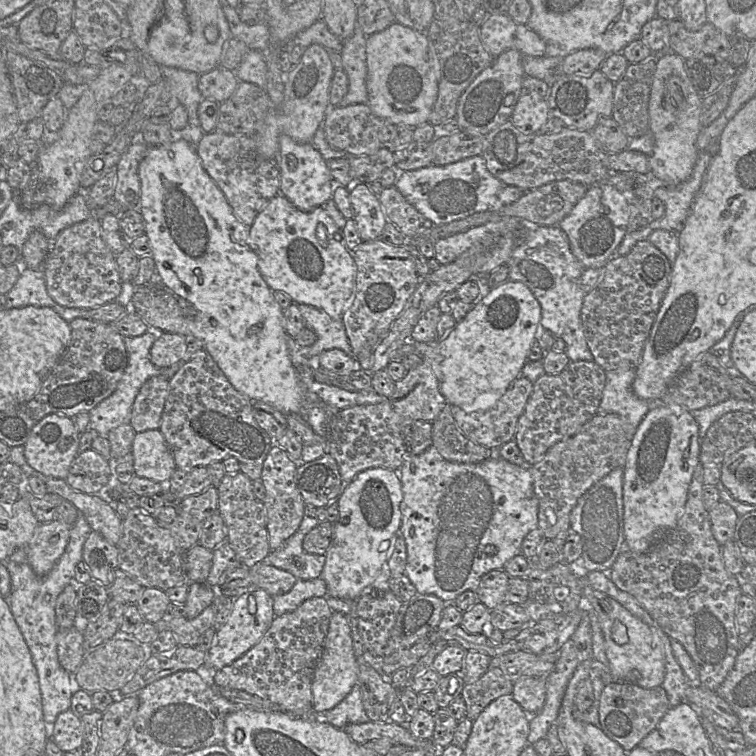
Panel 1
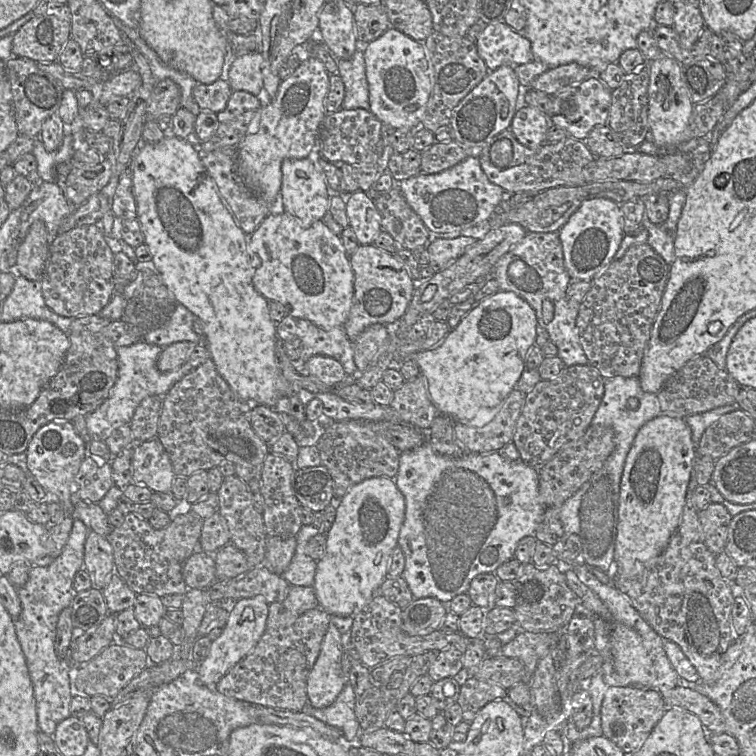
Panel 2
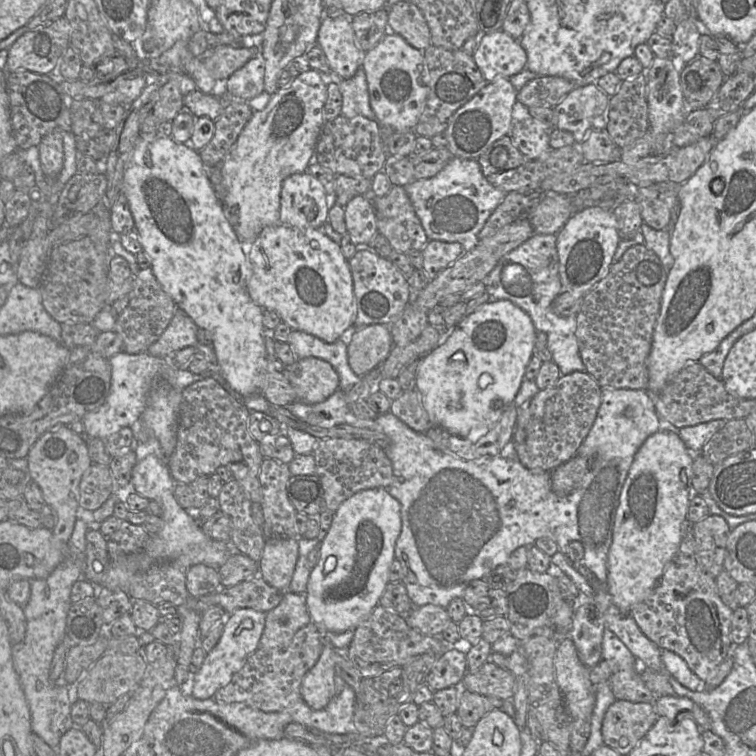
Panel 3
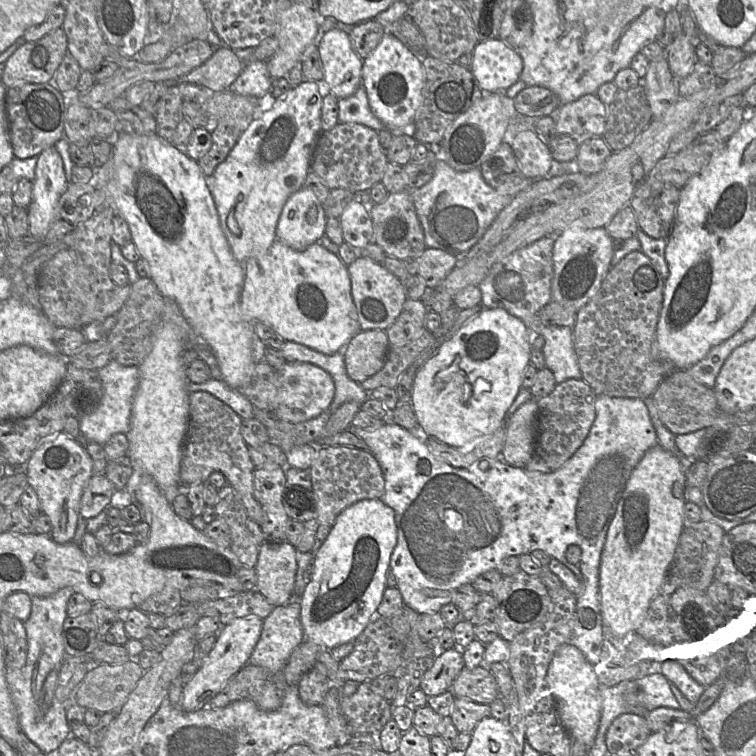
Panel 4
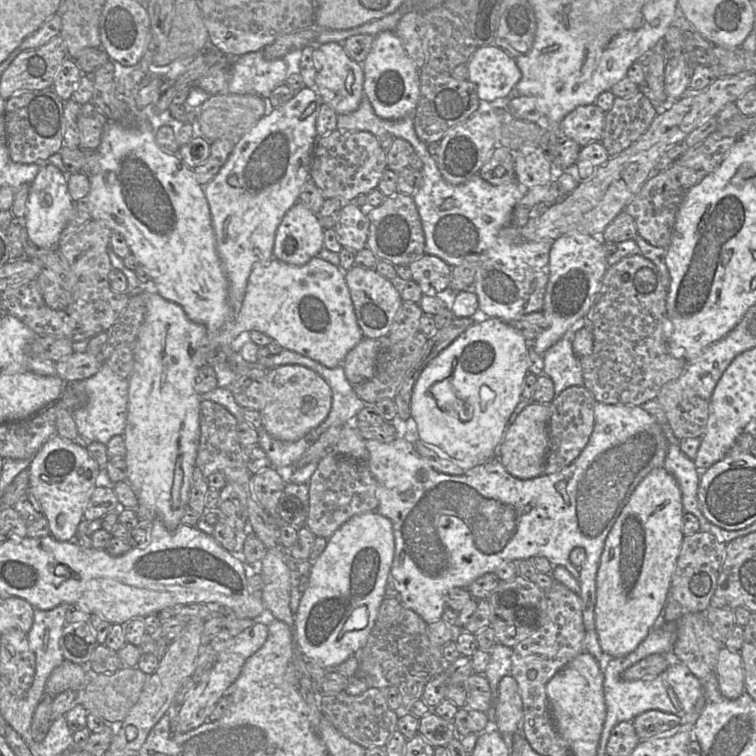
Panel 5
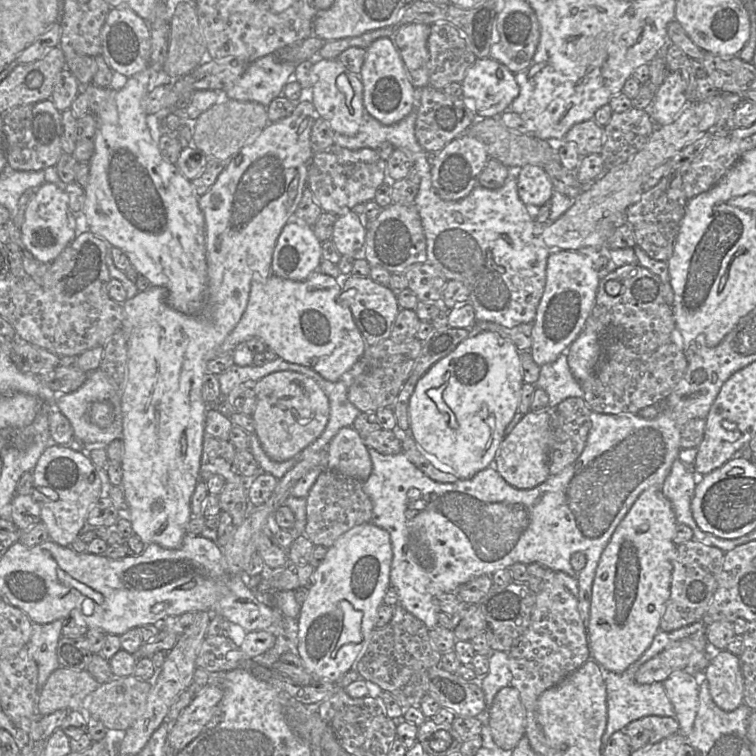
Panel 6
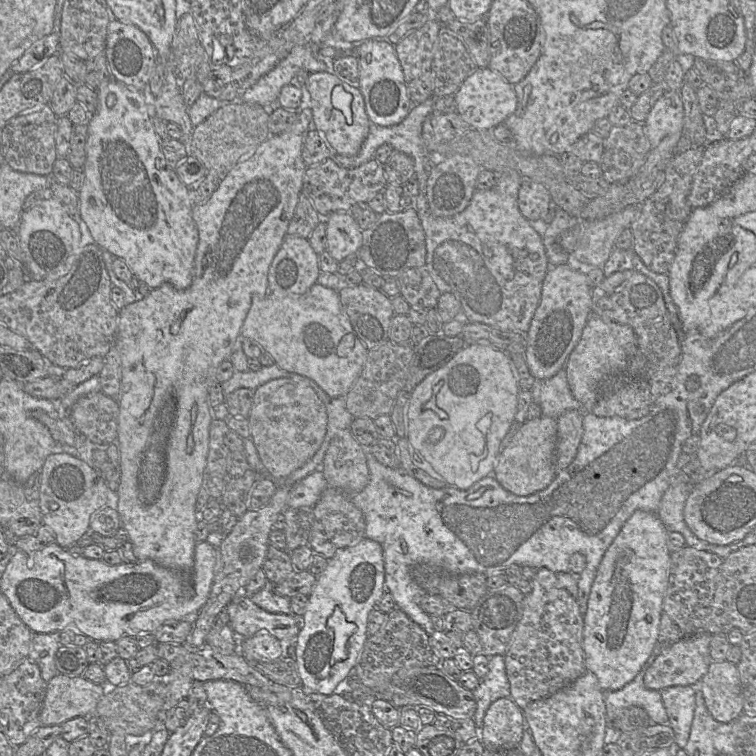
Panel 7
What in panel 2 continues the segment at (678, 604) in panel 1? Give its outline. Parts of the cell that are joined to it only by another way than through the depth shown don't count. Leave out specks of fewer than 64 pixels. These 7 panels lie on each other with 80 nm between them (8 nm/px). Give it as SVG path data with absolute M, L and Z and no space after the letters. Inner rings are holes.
M693 471L679 527L662 554L654 559L654 563L642 575L637 575L634 578L617 578L616 576L609 578L621 593L630 598L632 605L657 634L680 647L697 670L700 680L704 684L712 684L721 678L719 677L719 666L723 656L729 647L737 639L740 639L736 635L733 624L735 598L740 594L736 593L735 584L721 575L716 566L717 556L704 543L699 511L693 504L693 492L697 486Z

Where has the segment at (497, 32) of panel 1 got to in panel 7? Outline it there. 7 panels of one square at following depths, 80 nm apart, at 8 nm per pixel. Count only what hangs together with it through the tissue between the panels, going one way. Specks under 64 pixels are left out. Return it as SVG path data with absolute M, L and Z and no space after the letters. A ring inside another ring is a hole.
M477 68L455 93L457 113L470 129L491 130L511 116L517 106L514 85L510 84L500 73L486 68Z

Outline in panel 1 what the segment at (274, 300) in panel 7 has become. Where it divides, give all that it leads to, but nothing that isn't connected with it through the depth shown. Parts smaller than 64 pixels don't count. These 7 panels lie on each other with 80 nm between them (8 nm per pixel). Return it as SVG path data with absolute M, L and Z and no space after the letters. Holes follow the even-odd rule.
M279 193L275 197L273 197L269 201L269 203L265 206L265 208L257 215L249 231L250 231L249 245L257 256L259 272L262 278L264 279L264 281L266 282L266 284L269 286L269 288L272 291L282 291L287 295L289 295L293 302L299 305L306 304L321 309L334 319L342 318L343 313L351 305L355 297L355 280L357 275L357 266L355 264L352 252L350 252L346 247L343 230L340 229L335 224L335 222L327 214L323 206L317 207L310 212L304 212L297 209L286 197L284 197L281 193ZM320 226L325 227L325 232L326 232L325 241L319 241L316 236L316 230Z

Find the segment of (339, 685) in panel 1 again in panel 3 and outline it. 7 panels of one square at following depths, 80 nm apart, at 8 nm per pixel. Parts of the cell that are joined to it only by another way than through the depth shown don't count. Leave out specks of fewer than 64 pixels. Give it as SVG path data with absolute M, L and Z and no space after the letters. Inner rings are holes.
M325 641L323 649L321 651L320 657L316 664L306 673L302 680L301 684L301 697L302 700L313 710L321 710L328 705L328 703L333 699L335 696L335 661L336 655L338 652L345 652L345 651L338 651L329 641Z

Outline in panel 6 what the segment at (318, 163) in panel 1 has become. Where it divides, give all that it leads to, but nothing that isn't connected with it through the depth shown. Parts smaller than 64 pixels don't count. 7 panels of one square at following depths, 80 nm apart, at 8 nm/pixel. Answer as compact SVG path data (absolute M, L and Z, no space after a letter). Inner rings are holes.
M289 221L283 227L272 255L272 275L293 281L304 281L317 271L321 261L322 243L314 234L313 227Z

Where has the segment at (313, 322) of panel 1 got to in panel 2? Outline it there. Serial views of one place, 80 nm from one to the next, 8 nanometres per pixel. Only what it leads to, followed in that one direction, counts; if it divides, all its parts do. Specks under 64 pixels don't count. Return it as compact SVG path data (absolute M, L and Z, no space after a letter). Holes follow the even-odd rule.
M297 319L296 336L302 344L300 357L294 363L297 373L304 369L308 359L315 355L322 355L339 361L348 376L359 374L354 362L353 346L343 326L325 330L308 320Z

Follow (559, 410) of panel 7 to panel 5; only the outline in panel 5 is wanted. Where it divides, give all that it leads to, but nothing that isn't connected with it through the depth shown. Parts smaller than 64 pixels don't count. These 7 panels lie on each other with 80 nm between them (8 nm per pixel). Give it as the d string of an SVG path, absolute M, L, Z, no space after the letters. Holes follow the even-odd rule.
M570 335L562 337L543 355L543 374L552 379L556 395L568 387L584 384L580 360L574 353Z

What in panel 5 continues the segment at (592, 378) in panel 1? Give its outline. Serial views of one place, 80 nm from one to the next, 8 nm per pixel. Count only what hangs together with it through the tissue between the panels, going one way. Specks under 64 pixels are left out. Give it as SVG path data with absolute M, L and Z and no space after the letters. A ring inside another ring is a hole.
M571 386L556 395L551 406L548 424L548 450L544 474L553 474L571 464L589 441L594 427L594 409L596 400L584 386Z

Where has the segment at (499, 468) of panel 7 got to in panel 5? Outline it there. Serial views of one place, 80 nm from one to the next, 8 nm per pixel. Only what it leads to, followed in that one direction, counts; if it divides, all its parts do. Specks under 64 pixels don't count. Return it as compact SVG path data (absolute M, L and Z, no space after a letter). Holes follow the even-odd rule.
M532 402L522 410L513 424L505 431L496 459L498 458L506 471L515 478L527 480L544 474L550 415L550 404Z

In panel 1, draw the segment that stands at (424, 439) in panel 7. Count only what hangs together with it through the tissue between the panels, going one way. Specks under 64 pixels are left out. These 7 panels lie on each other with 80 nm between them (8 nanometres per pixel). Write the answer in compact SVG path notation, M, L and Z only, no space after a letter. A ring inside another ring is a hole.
M506 281L489 291L473 309L457 323L435 348L442 356L440 391L447 404L466 412L485 411L492 408L504 395L511 383L521 375L528 353L536 338L541 320L541 306L533 293L521 282Z

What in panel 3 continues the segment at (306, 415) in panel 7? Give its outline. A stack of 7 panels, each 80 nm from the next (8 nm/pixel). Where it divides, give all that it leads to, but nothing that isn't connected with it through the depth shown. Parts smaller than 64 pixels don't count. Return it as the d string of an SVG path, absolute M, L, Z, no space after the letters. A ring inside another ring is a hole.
M309 357L285 366L283 374L296 392L296 400L318 404L330 397L339 386L339 377L326 361Z

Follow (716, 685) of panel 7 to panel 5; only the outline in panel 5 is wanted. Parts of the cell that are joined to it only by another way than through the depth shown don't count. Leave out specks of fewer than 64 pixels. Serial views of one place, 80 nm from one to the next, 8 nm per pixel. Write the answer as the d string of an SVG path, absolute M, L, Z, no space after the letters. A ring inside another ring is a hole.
M722 647L714 670L721 694L728 699L737 699L745 691L745 675L740 652Z

